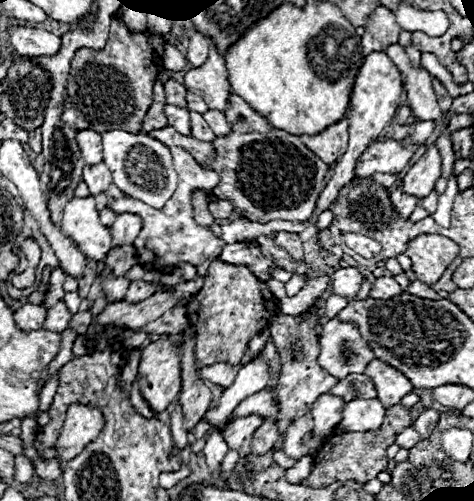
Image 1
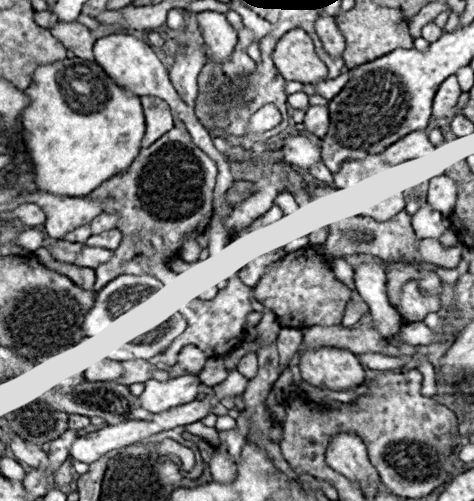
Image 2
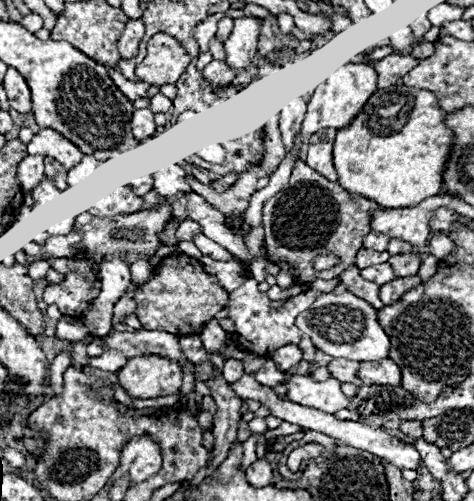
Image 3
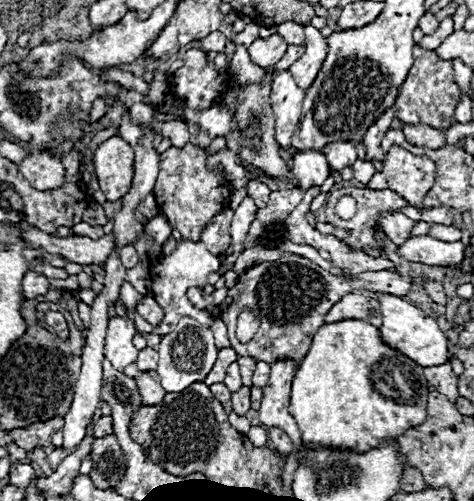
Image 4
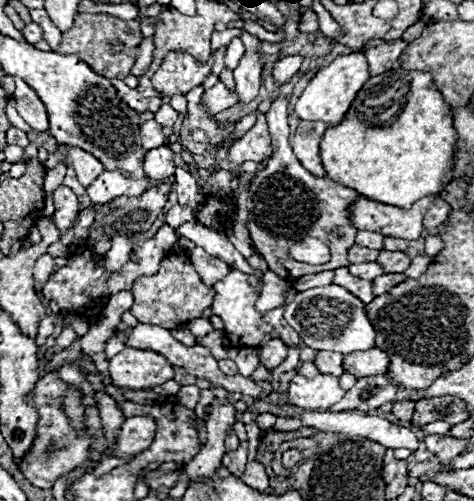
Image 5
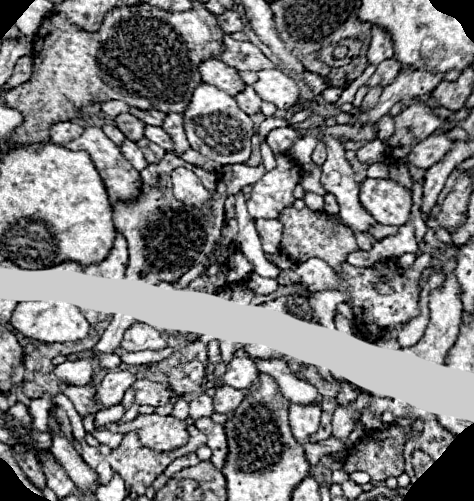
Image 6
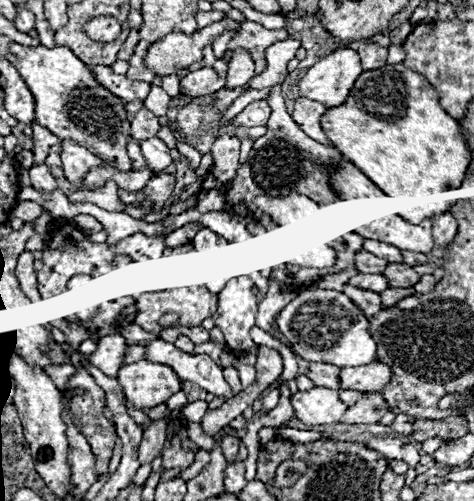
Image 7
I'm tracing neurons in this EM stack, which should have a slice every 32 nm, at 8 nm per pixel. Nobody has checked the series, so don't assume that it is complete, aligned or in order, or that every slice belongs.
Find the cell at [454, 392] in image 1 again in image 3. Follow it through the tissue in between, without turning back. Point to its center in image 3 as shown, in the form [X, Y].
[20, 99]

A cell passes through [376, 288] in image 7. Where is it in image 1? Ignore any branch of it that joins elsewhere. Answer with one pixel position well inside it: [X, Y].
[177, 119]

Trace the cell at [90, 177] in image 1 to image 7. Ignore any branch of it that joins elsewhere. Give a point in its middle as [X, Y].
[323, 375]

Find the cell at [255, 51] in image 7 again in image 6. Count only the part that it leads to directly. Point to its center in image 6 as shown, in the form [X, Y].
[84, 401]

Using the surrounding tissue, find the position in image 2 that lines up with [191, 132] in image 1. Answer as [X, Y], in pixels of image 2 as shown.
[108, 248]

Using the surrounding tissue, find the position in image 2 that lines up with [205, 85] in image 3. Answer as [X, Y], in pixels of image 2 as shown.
[253, 81]

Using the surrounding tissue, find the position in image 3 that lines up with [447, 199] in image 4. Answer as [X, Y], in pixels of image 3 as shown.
[191, 27]

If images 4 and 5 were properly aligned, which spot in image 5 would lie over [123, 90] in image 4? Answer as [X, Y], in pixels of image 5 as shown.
[63, 354]

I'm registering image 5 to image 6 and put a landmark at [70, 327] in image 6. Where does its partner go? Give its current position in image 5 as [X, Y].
[314, 101]

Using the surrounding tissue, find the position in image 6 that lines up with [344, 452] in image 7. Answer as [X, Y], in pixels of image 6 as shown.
[292, 40]

